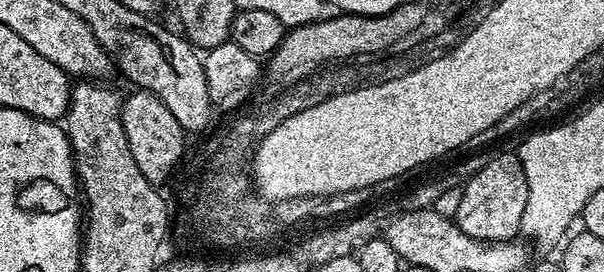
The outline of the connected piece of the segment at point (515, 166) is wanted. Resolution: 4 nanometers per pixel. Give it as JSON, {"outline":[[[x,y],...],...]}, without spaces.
{"outline":[[[513,152],[497,154],[482,170],[474,169],[468,182],[465,183],[461,191],[459,212],[455,221],[459,229],[467,232],[467,236],[480,242],[508,242],[516,239],[521,233],[523,208],[527,208],[527,176],[523,176],[521,159]]]}

